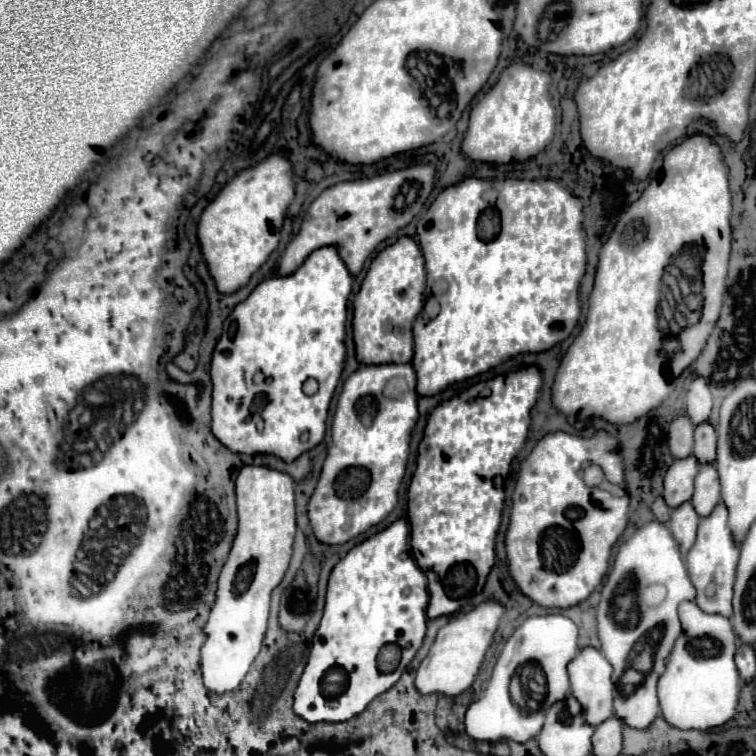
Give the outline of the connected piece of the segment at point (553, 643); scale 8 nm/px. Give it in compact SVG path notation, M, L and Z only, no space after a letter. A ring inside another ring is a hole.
M564 615L528 617L506 641L492 679L482 697L466 713L466 733L478 741L512 739L518 743L538 735L546 709L570 691L566 665L578 653L578 627Z

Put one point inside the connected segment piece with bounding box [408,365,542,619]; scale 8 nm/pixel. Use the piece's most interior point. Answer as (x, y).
(454, 509)

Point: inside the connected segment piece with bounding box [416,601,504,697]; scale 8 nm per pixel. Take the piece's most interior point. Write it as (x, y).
(450, 668)

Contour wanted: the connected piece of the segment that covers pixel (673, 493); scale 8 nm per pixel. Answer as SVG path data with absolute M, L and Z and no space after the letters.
M688 455L686 459L676 459L664 477L664 499L668 507L678 507L684 501L692 499L694 493L694 477L700 469L700 463L694 455Z

